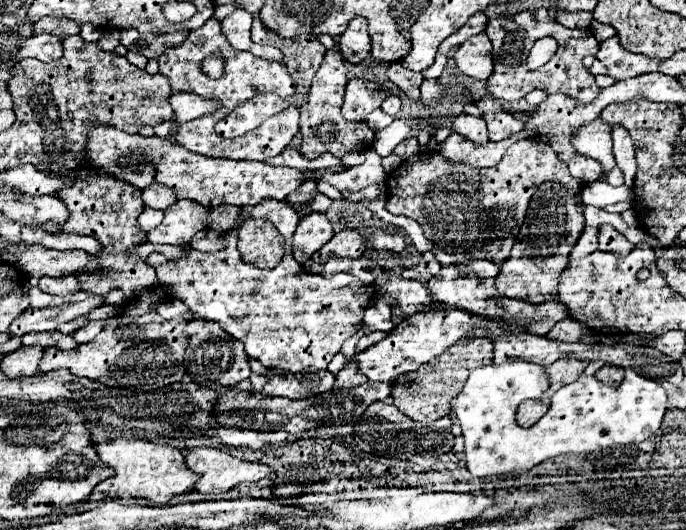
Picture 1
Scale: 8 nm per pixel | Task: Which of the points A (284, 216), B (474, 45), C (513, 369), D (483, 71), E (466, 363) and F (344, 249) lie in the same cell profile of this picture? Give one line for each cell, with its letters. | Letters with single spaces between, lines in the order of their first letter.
A
B D
C
E
F

